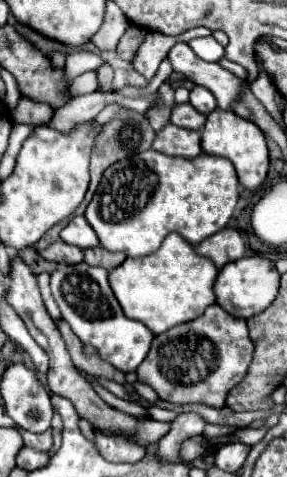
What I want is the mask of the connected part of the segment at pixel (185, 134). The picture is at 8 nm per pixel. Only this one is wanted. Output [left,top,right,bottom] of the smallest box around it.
[153,124,201,158]

